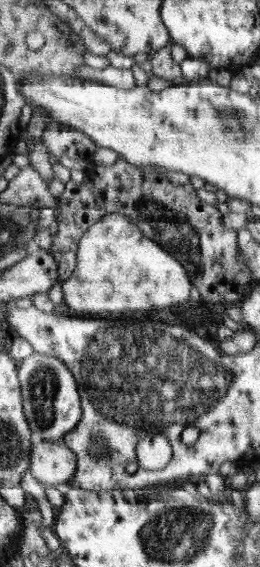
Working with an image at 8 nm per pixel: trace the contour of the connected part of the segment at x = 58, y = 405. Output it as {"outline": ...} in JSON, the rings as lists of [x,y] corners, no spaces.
{"outline":[[[35,352],[31,357],[18,361],[18,379],[22,383],[26,418],[30,430],[38,433],[42,440],[61,442],[76,429],[83,417],[81,392],[78,381],[70,369],[58,359]]]}

